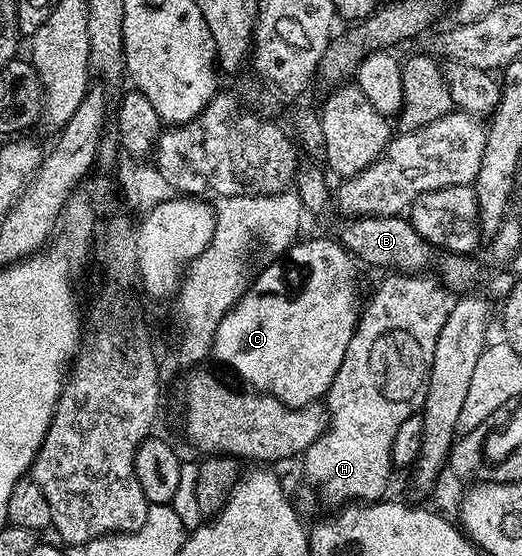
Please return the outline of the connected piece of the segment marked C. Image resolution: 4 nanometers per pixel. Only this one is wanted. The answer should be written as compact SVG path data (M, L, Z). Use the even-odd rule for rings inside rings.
M335 238L329 239L304 239L292 244L283 252L277 263L272 263L269 267L264 267L260 271L260 276L256 280L247 284L243 295L237 299L227 313L222 317L216 332L212 334L211 358L217 359L220 363L225 363L228 367L233 367L246 382L249 388L257 392L272 395L273 398L285 404L287 407L304 407L308 403L314 403L323 400L328 394L330 385L334 381L334 373L338 373L338 365L342 365L342 357L346 357L346 345L350 345L350 337L356 331L356 321L358 318L358 303L356 307L356 267L357 260L353 254L347 250Z

